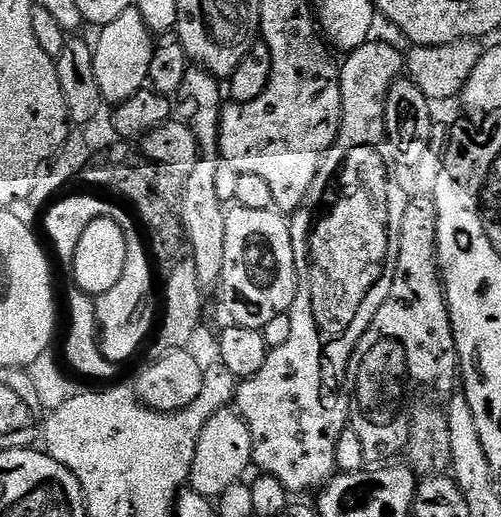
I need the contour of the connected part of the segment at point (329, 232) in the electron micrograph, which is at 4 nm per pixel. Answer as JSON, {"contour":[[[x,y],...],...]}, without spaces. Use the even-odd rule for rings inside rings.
{"contour":[[[375,42],[361,44],[339,67],[339,132],[331,148],[320,158],[317,177],[313,177],[309,193],[289,219],[299,288],[289,312],[291,324],[287,327],[287,340],[280,347],[272,346],[265,365],[235,388],[233,407],[245,425],[249,425],[249,437],[253,441],[252,464],[256,468],[259,466],[262,474],[272,475],[288,493],[314,492],[336,474],[337,441],[341,433],[348,430],[351,418],[347,366],[357,341],[365,329],[369,329],[373,317],[377,317],[377,309],[385,305],[397,269],[401,221],[409,192],[391,176],[383,102],[396,79],[404,74],[405,55],[387,43]]]}

